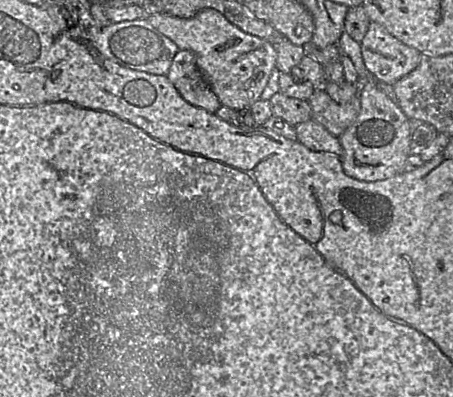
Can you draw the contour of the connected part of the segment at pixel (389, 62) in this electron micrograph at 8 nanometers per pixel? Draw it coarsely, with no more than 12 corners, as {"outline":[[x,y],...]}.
{"outline":[[375,22],[360,45],[379,84],[405,77],[422,58]]}

